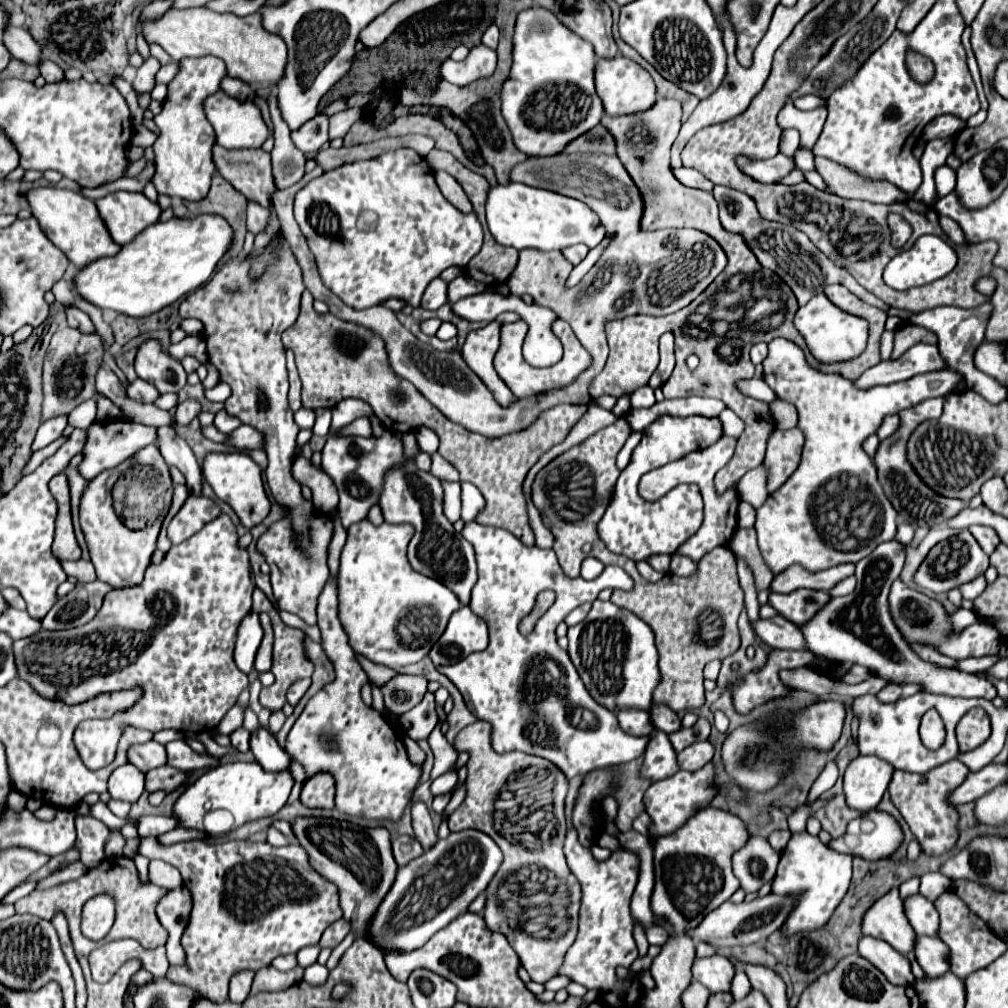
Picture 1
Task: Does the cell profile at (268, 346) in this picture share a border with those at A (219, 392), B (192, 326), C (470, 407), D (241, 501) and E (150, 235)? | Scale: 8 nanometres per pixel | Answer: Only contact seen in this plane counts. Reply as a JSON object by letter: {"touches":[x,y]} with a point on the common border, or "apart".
{"A":{"touches":[229,389]},"B":{"touches":[197,319]},"C":{"touches":[293,253]},"D":{"touches":[264,482]},"E":{"touches":[202,284]}}

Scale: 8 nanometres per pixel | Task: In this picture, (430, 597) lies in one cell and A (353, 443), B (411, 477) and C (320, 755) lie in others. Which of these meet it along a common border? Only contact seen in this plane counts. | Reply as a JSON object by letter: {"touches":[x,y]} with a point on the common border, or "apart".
{"A":{"touches":[354,523]},"B":{"touches":[417,570]},"C":{"touches":[340,621]}}

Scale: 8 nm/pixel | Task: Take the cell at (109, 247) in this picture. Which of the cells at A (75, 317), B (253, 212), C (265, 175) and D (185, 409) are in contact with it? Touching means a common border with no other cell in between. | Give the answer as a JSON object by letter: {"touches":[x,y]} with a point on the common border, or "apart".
{"A":"apart","B":"apart","C":"apart","D":"apart"}

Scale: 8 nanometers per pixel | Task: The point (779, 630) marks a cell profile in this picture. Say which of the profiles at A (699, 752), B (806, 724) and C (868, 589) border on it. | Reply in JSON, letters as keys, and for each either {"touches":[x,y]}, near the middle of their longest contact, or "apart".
{"A":"apart","B":"apart","C":{"touches":[803,637]}}

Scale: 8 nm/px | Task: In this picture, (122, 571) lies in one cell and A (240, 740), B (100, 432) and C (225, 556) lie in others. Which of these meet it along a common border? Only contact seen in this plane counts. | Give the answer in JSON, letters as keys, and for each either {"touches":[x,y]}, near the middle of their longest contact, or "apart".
{"A":"apart","B":{"touches":[97,474]},"C":{"touches":[136,583]}}

